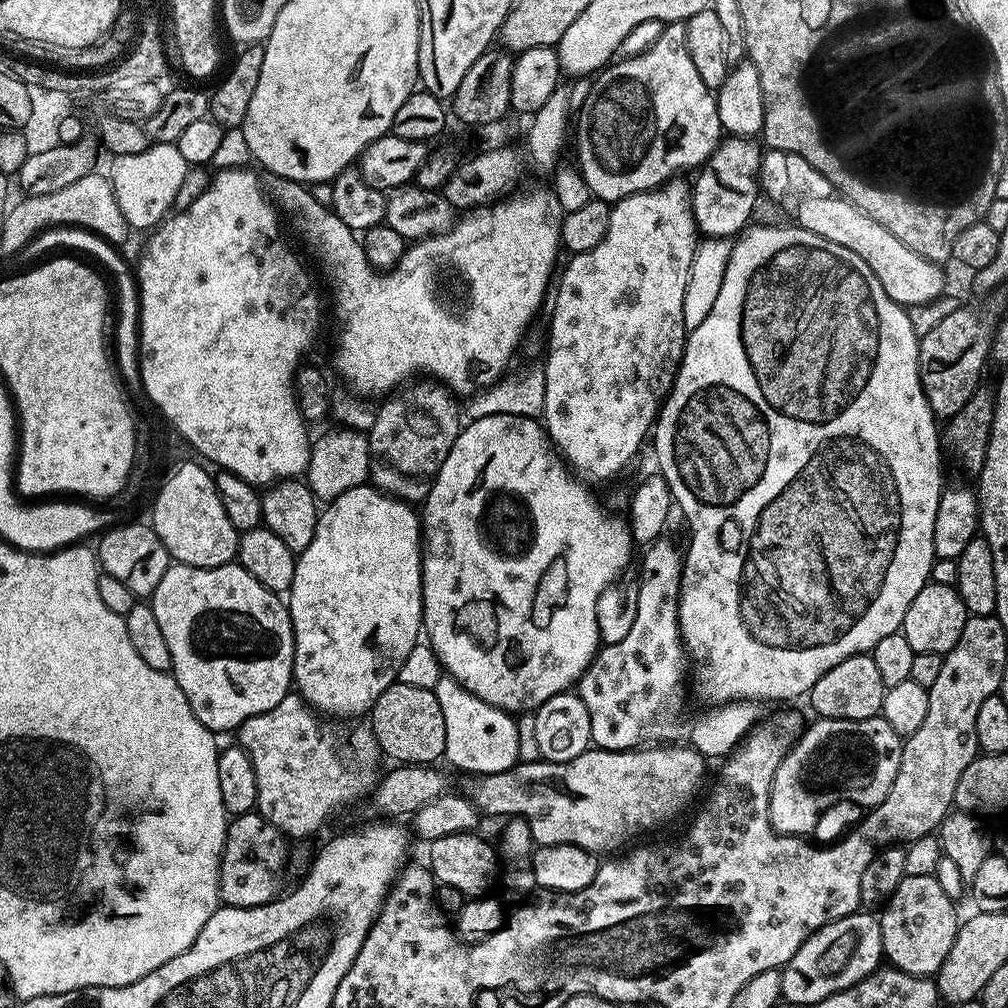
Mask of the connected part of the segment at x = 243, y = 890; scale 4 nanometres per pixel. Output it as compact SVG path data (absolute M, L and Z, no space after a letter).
M253 810L235 817L228 825L224 853L220 859L220 898L230 908L253 908L269 904L281 895L284 859L288 844L284 833Z

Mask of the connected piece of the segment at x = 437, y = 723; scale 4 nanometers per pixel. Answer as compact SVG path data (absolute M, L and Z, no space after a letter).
M391 684L374 702L370 713L370 727L381 753L397 765L437 763L446 750L445 719L433 689Z

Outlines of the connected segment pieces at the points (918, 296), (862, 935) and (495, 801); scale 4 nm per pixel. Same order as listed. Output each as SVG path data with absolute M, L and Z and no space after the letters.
M782 150L765 151L758 179L763 195L769 196L774 203L781 204L796 219L793 221L799 227L810 230L830 242L838 242L838 246L846 246L846 250L854 250L854 254L858 254L862 258L862 262L866 262L866 266L870 266L870 270L874 270L878 282L882 282L882 290L886 290L886 294L890 294L890 298L894 302L905 305L909 309L919 308L920 305L931 304L932 301L939 300L941 296L945 295L944 272L940 269L943 267L937 261L927 260L922 254L910 250L910 246L906 246L906 242L898 242L898 238L894 238L894 234L890 234L890 230L886 230L886 226L882 226L882 222L874 222L874 218L870 218L870 214L866 214L858 206L851 204L822 173L814 170L814 166L810 166L810 162L806 162L806 158L790 156Z
M857 910L846 918L838 918L826 926L822 926L810 938L798 946L798 954L790 958L790 962L785 964L780 977L782 978L781 997L792 1004L804 1004L810 1006L814 1002L822 1002L866 978L871 972L875 972L881 967L884 947L882 946L882 934L880 933L880 922L875 915L871 916L871 911Z
M592 746L570 762L519 762L501 773L473 775L466 795L485 817L525 820L537 845L573 844L587 852L612 854L631 845L635 836L670 823L705 787L705 757L691 746L664 747L611 752Z

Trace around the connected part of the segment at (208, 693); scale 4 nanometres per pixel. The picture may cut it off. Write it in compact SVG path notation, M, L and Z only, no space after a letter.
M239 562L223 564L217 568L195 568L189 564L173 563L166 570L166 574L162 574L162 582L158 582L158 586L152 591L150 603L155 616L158 617L158 626L166 637L166 646L170 646L171 673L176 677L178 686L182 686L182 694L186 694L198 722L205 724L214 734L228 732L231 728L232 731L239 729L240 724L246 722L246 718L254 718L254 714L262 714L274 706L278 706L278 702L282 702L282 698L288 696L294 684L292 679L294 630L292 629L292 619L288 613L288 605L277 593L262 586L262 582L258 582L258 578L254 578L254 574L250 574Z

